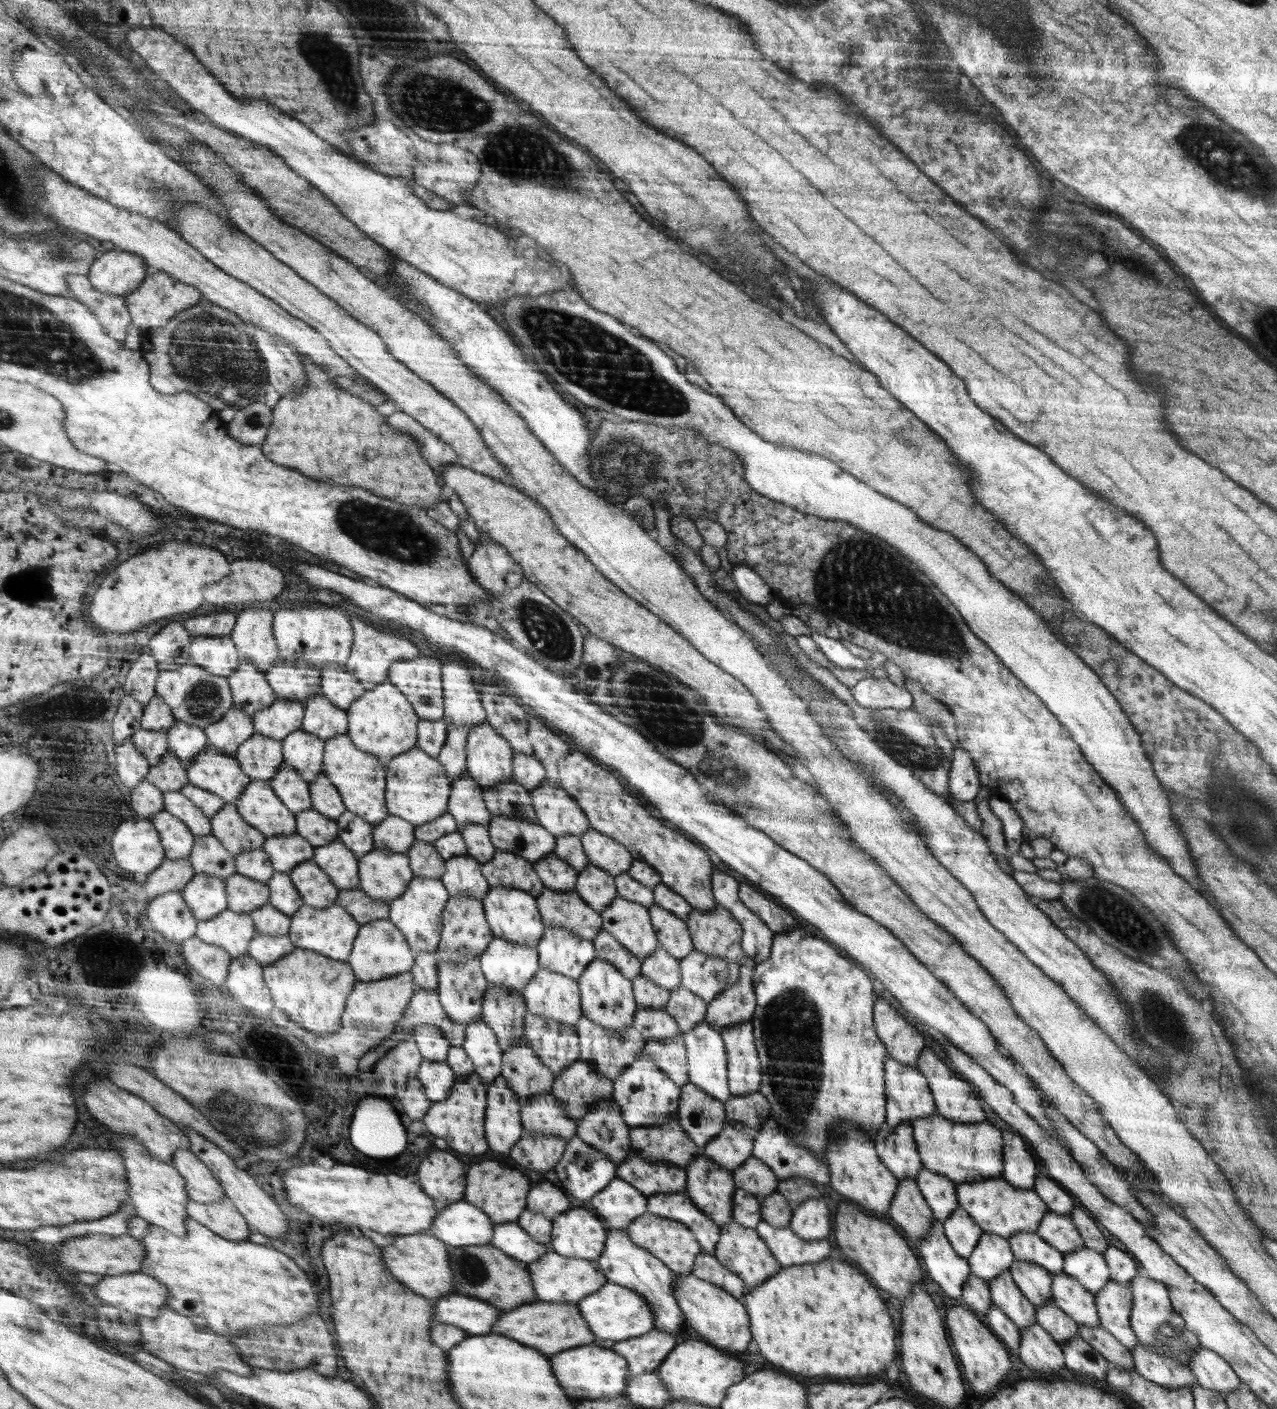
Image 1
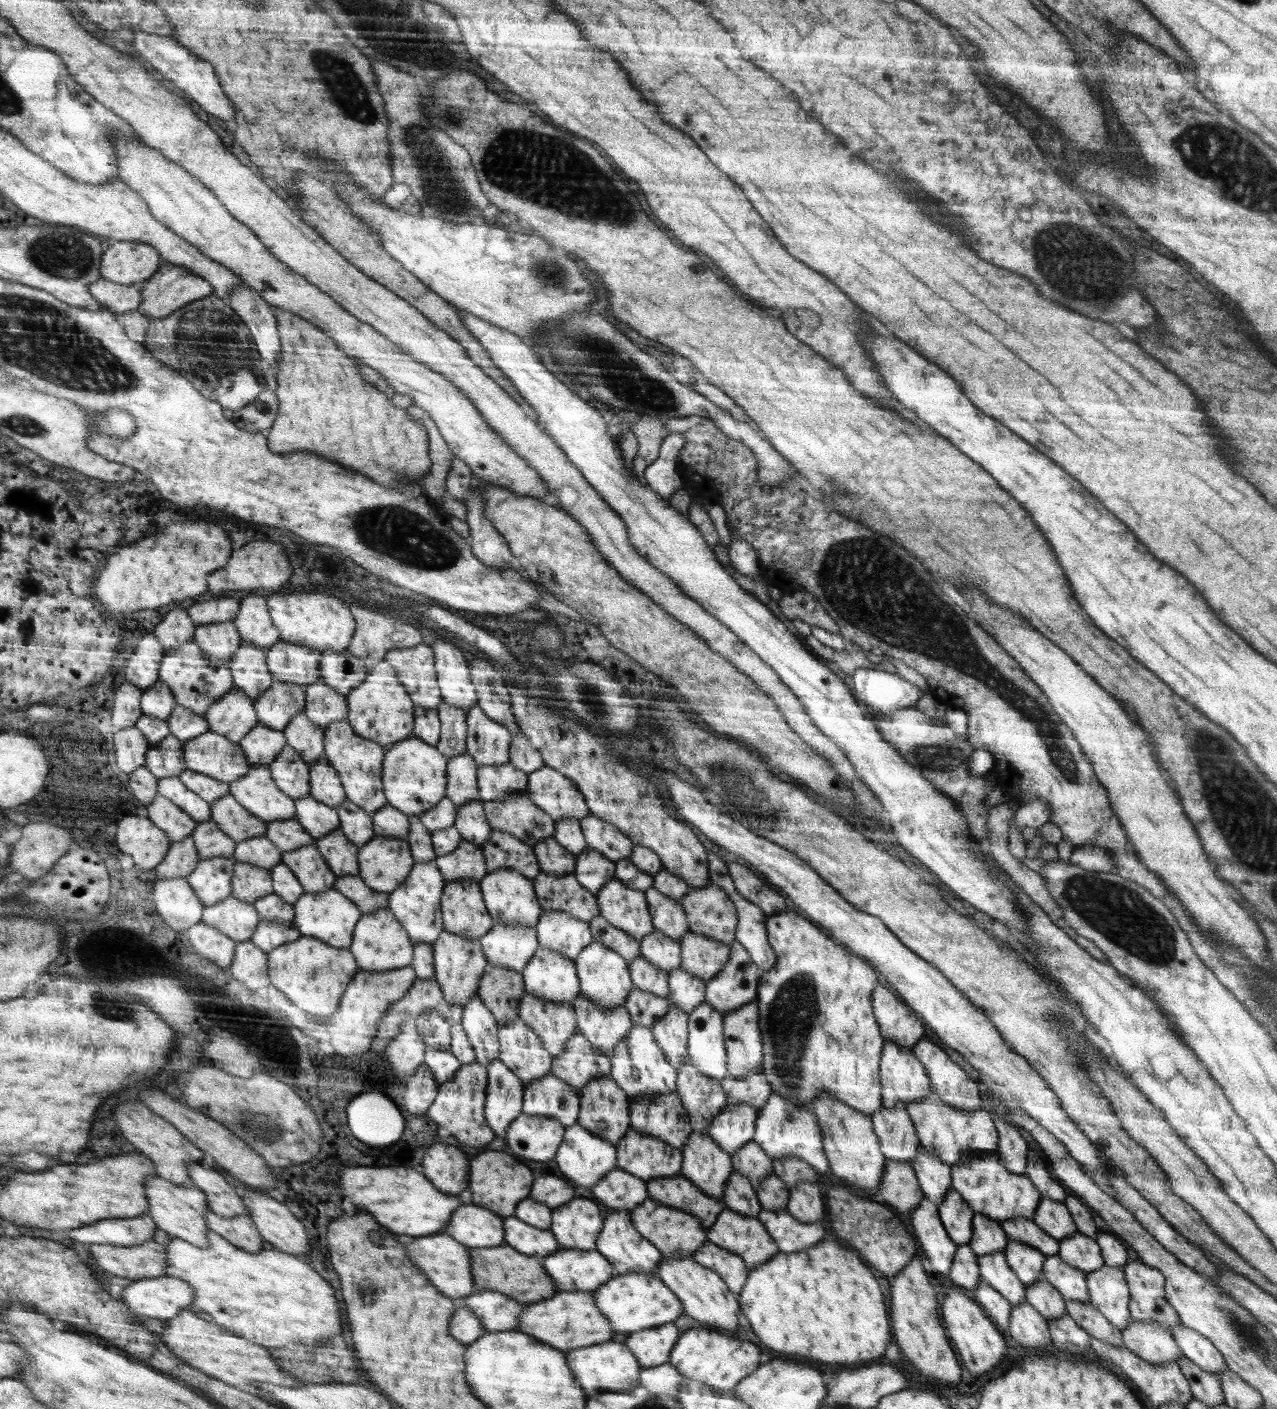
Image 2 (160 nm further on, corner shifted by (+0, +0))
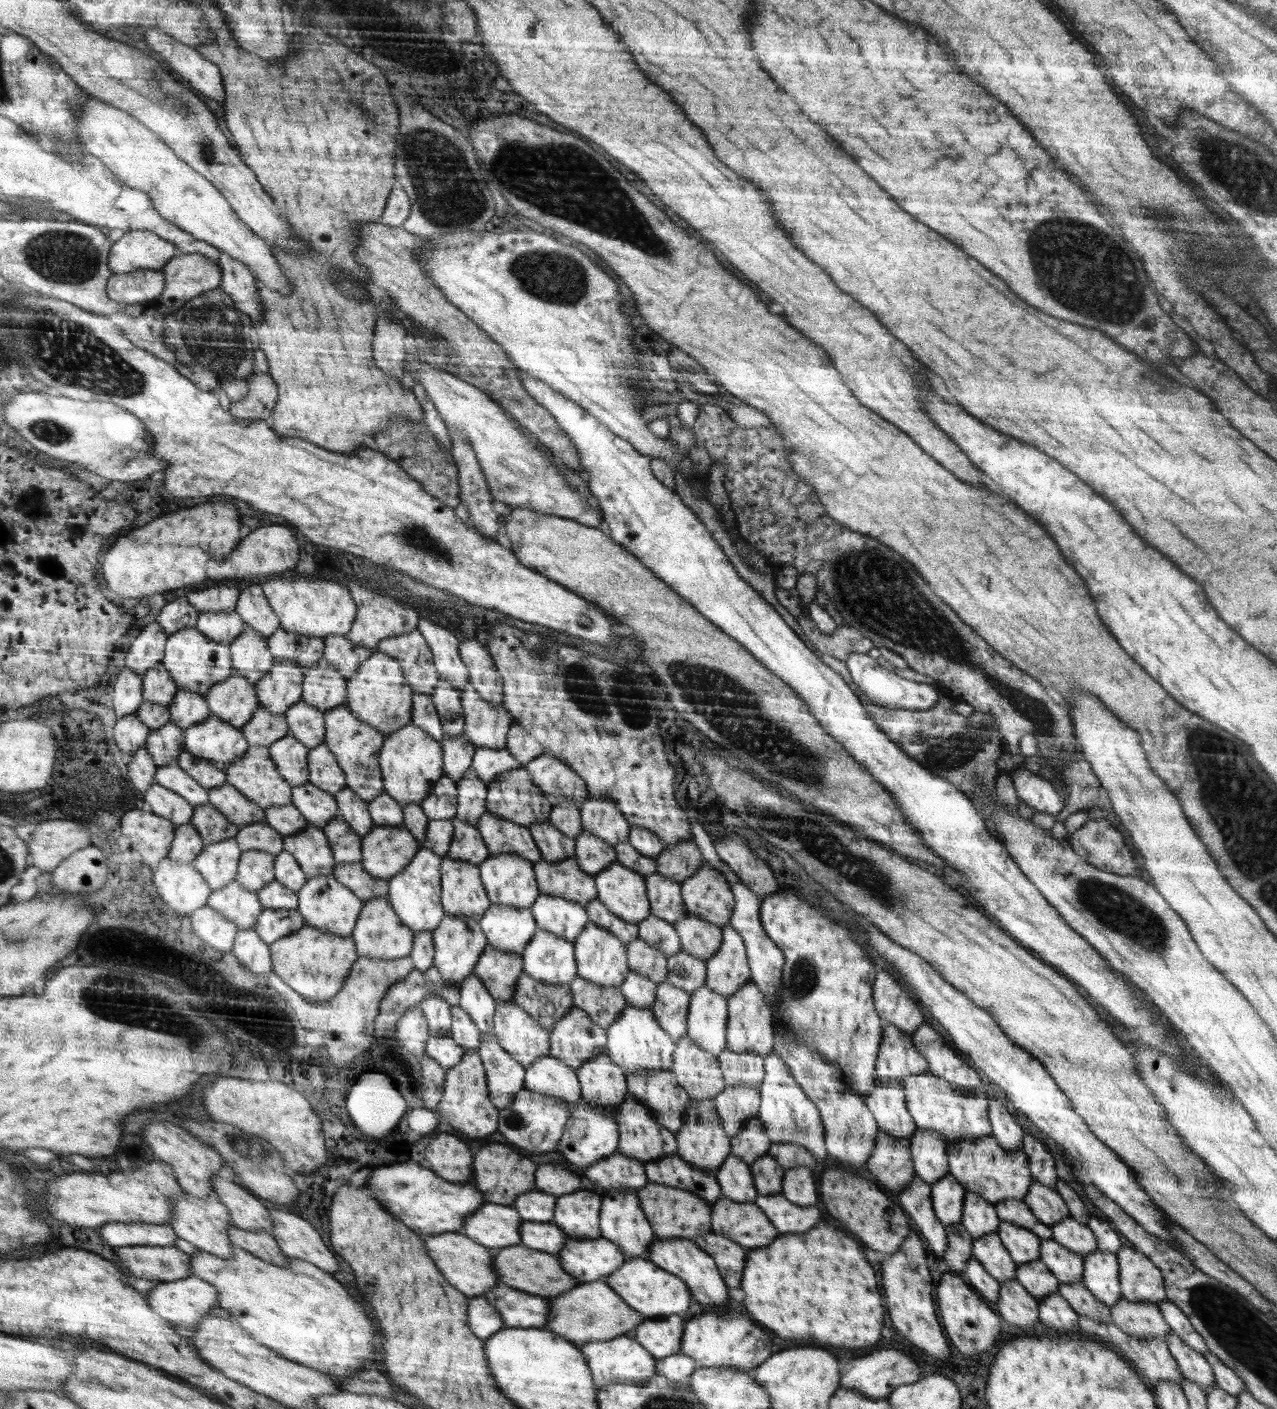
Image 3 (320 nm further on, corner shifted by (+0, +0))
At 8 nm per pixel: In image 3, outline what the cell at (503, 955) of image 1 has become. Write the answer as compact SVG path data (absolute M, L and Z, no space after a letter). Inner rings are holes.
M491 905L479 920L479 925L487 935L488 945L521 957L524 947L538 929L529 908L506 905Z

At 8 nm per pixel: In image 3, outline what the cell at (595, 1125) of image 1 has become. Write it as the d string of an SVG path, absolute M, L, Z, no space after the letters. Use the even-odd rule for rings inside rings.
M606 1052L584 1061L578 1068L578 1075L583 1084L583 1099L617 1120L615 1116L628 1094L624 1070Z

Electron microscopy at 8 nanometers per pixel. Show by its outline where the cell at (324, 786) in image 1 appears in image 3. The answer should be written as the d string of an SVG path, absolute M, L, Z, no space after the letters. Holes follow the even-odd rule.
M324 742L309 750L307 756L309 781L322 790L336 795L346 786L346 774Z

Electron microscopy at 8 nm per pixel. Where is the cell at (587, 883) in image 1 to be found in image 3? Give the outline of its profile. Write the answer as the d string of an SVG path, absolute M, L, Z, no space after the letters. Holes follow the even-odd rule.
M583 830L575 840L576 862L582 870L595 877L602 873L608 866L612 866L618 860L615 848L608 846L608 843L590 832Z

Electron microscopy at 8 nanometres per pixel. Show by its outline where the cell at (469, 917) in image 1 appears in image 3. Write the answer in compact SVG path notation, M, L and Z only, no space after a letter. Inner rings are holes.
M442 857L440 904L446 914L460 915L473 921L479 921L492 905L487 890L484 890L479 866Z

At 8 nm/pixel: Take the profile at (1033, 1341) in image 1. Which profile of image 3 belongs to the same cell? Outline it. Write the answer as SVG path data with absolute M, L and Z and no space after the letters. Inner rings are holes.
M1016 1279L1000 1283L999 1296L997 1310L1008 1324L1028 1328L1038 1322L1036 1299Z

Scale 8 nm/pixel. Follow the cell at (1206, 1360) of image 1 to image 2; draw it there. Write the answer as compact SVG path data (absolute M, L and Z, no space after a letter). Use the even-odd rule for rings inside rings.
M1181 1323L1180 1326L1172 1328L1171 1334L1175 1338L1182 1354L1190 1362L1194 1362L1194 1365L1198 1366L1200 1370L1210 1372L1219 1380L1220 1372L1226 1370L1228 1366L1220 1351L1208 1338L1198 1334L1198 1332L1194 1332L1192 1328L1182 1326Z

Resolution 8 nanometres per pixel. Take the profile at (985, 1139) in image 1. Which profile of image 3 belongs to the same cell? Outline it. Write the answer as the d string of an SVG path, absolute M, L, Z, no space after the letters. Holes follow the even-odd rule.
M926 1073L904 1077L901 1084L905 1093L906 1106L918 1129L930 1129L944 1135L950 1141L979 1139L992 1134L989 1103L984 1092L964 1096L952 1090L951 1082Z

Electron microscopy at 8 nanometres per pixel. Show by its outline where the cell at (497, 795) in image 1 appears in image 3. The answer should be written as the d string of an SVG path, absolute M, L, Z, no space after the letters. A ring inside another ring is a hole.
M475 747L471 767L477 772L480 780L488 786L498 775L522 765L506 748Z

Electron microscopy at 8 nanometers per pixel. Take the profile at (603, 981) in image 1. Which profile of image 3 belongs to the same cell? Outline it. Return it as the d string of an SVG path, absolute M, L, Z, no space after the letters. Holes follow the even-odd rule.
M591 920L588 930L584 930L574 943L578 976L600 986L619 988L631 972L627 962L627 945Z

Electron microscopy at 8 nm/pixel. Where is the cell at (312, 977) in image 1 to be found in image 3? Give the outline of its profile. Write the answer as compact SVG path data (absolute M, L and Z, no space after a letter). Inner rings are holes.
M306 922L298 931L273 942L270 949L276 976L314 1002L328 1002L342 988L359 957L352 936L330 934Z

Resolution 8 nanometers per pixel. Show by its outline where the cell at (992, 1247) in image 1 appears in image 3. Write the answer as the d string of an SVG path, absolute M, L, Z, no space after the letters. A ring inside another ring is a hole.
M965 1193L961 1223L974 1240L990 1233L997 1234L1000 1221L994 1204L979 1194Z

